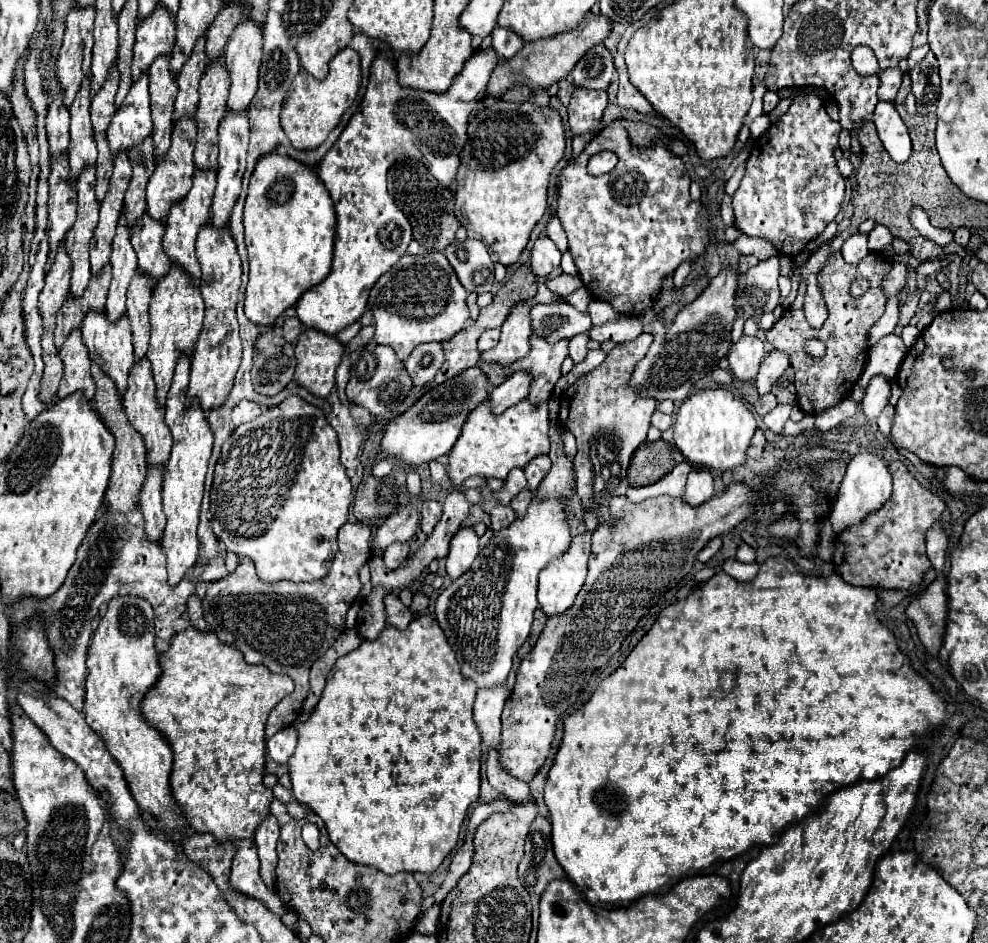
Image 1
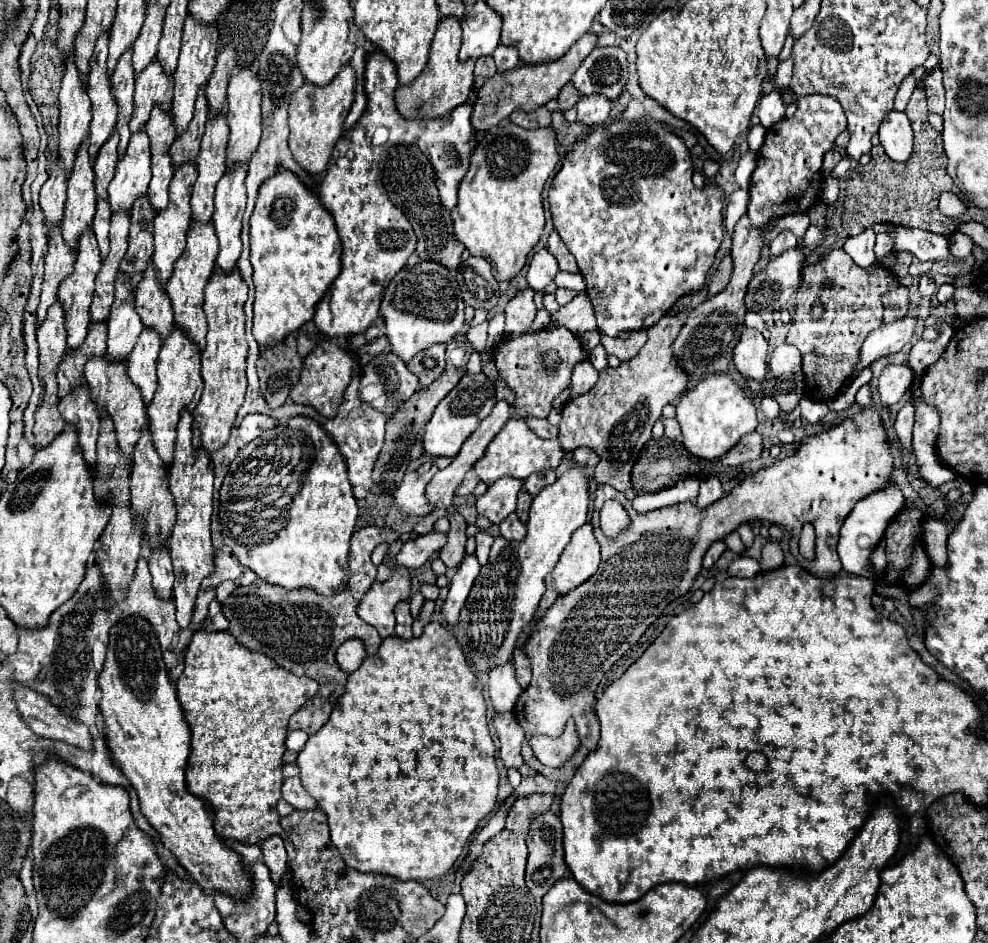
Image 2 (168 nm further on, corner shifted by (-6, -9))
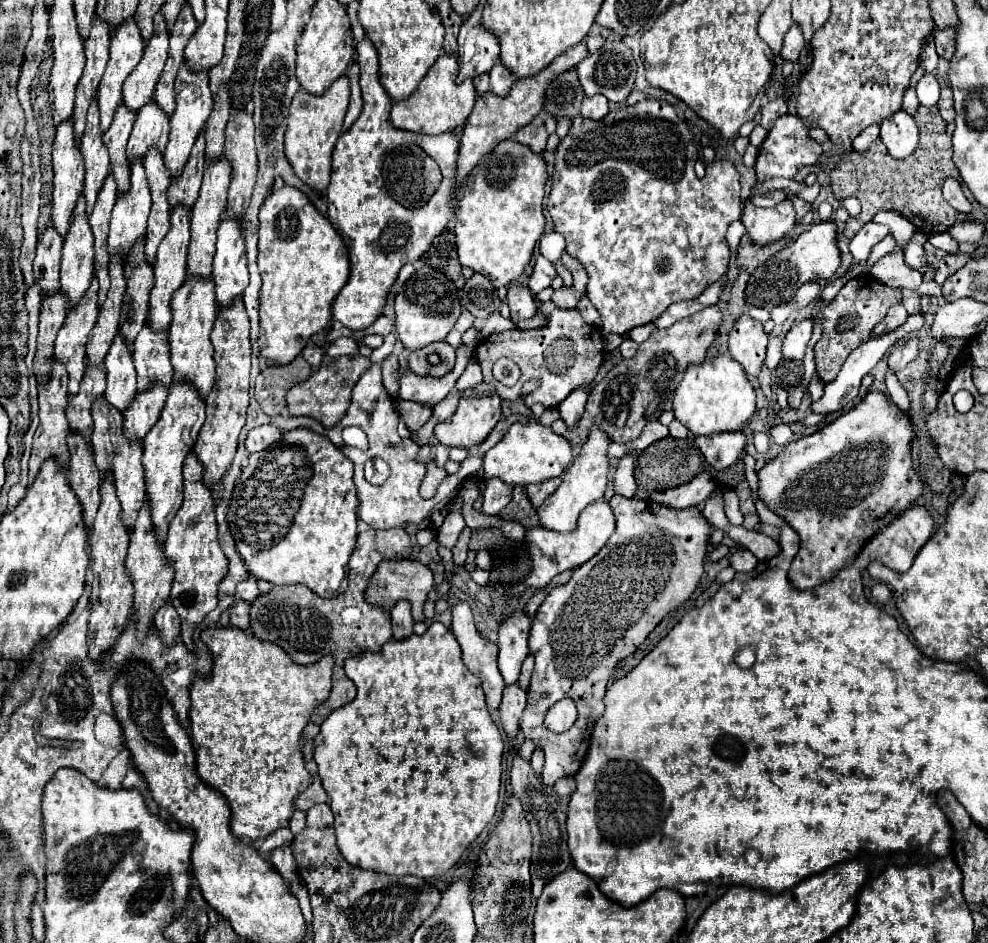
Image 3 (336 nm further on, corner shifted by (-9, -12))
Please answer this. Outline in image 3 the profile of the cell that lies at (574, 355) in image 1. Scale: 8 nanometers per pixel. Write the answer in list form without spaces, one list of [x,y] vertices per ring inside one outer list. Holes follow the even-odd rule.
[[[589,385],[571,391],[571,393],[567,395],[567,399],[565,399],[563,403],[559,403],[559,415],[561,415],[561,419],[563,419],[567,425],[575,425],[575,423],[581,419],[583,411],[585,411],[585,401],[587,401],[587,397],[589,397]]]

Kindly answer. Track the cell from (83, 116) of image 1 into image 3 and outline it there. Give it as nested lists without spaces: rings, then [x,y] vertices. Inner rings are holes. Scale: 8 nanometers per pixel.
[[[83,193],[75,205],[75,213],[71,215],[71,225],[63,245],[63,261],[61,261],[61,289],[69,297],[69,307],[73,307],[83,293],[89,289],[89,281],[93,277],[93,233],[87,221]]]

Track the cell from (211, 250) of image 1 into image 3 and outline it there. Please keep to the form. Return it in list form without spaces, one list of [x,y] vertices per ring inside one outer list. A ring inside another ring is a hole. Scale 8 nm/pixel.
[[[237,297],[235,305],[227,305],[227,309],[217,309],[217,317],[211,331],[211,343],[215,349],[213,359],[217,365],[217,375],[215,375],[215,385],[205,399],[207,419],[195,443],[195,455],[203,465],[203,483],[209,487],[215,485],[229,469],[237,451],[237,437],[241,427],[245,425],[245,413],[249,407],[251,343],[249,343],[249,317],[245,313],[245,305],[241,297]]]

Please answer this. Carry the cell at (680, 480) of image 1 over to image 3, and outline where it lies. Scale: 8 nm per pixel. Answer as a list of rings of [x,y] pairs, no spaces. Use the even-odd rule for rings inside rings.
[[[699,473],[699,477],[695,477],[687,485],[653,491],[649,495],[649,501],[667,505],[667,507],[675,507],[675,509],[683,509],[683,507],[693,507],[693,505],[705,501],[713,489],[715,489],[715,483],[711,481],[709,473]]]

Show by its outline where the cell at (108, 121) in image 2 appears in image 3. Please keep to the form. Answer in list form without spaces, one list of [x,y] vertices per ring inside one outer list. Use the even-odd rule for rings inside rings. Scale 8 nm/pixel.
[[[91,99],[91,109],[87,113],[87,127],[81,139],[81,151],[85,159],[85,199],[87,213],[91,213],[95,197],[109,173],[109,153],[107,145],[103,145],[103,131],[99,129],[99,99]]]

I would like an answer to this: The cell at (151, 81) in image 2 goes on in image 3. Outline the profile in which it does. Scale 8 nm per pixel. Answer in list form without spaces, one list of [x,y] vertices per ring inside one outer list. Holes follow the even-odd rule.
[[[149,101],[139,109],[133,133],[127,143],[127,157],[141,159],[145,157],[147,149],[151,145],[157,145],[157,149],[163,153],[169,137],[169,115],[159,109],[157,101]]]

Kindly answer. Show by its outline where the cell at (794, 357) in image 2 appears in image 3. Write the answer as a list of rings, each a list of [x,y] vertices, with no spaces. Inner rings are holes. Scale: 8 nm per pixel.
[[[803,319],[789,329],[789,333],[785,335],[785,341],[783,341],[783,359],[803,361],[805,349],[811,339],[811,329],[813,329],[811,319]]]

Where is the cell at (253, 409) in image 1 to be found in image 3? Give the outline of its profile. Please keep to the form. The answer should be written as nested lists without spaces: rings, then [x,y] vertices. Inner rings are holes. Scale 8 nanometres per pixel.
[[[261,425],[247,433],[245,447],[249,449],[249,453],[257,453],[257,451],[263,451],[269,445],[281,441],[281,437],[283,437],[283,433],[275,425]]]

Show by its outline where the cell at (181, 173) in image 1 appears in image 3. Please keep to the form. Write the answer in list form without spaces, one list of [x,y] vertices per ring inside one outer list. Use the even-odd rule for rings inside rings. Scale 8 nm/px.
[[[177,205],[171,209],[171,229],[165,235],[165,239],[159,245],[157,257],[155,257],[155,287],[151,291],[149,299],[149,317],[151,325],[155,329],[167,329],[171,323],[171,309],[169,301],[175,289],[179,289],[187,277],[187,245],[189,245],[189,209],[185,205]]]

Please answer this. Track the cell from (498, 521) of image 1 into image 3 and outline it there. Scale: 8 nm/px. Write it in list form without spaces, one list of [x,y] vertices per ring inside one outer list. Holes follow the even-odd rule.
[[[599,499],[599,501],[585,507],[585,511],[579,517],[577,529],[571,535],[549,533],[541,527],[527,527],[527,531],[525,531],[525,549],[531,557],[533,567],[531,567],[531,573],[527,575],[525,582],[517,583],[515,587],[511,587],[511,593],[515,597],[519,597],[528,585],[529,587],[535,587],[535,589],[543,589],[559,573],[579,569],[579,565],[587,563],[591,557],[595,557],[595,553],[601,551],[601,547],[611,537],[613,529],[615,529],[615,517],[613,517],[613,511],[611,511],[611,507],[605,499]]]

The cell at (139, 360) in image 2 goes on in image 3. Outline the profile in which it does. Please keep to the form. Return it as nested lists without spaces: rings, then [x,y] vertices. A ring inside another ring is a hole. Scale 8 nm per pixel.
[[[151,385],[147,393],[135,393],[131,405],[127,407],[127,413],[123,413],[125,423],[123,429],[129,439],[143,441],[147,431],[155,425],[167,397],[167,387],[163,385]]]

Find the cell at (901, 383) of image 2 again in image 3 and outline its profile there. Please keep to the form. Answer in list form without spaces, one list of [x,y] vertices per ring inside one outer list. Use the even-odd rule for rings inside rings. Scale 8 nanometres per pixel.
[[[911,337],[905,345],[893,349],[893,353],[889,355],[889,369],[891,369],[893,373],[897,373],[897,371],[903,369],[909,361],[913,361],[913,359],[917,357],[917,353],[919,353],[919,341],[917,341],[917,337]]]

